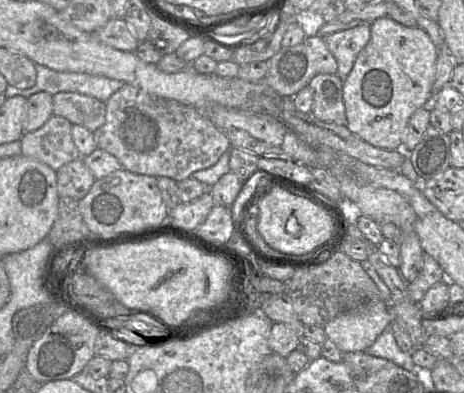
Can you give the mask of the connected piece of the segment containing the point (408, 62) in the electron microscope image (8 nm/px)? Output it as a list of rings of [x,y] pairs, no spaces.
[[[388,16],[375,20],[370,27],[370,40],[358,54],[351,72],[343,81],[346,126],[352,133],[375,147],[401,149],[410,117],[418,109],[432,103],[439,48],[422,28],[404,26]]]

